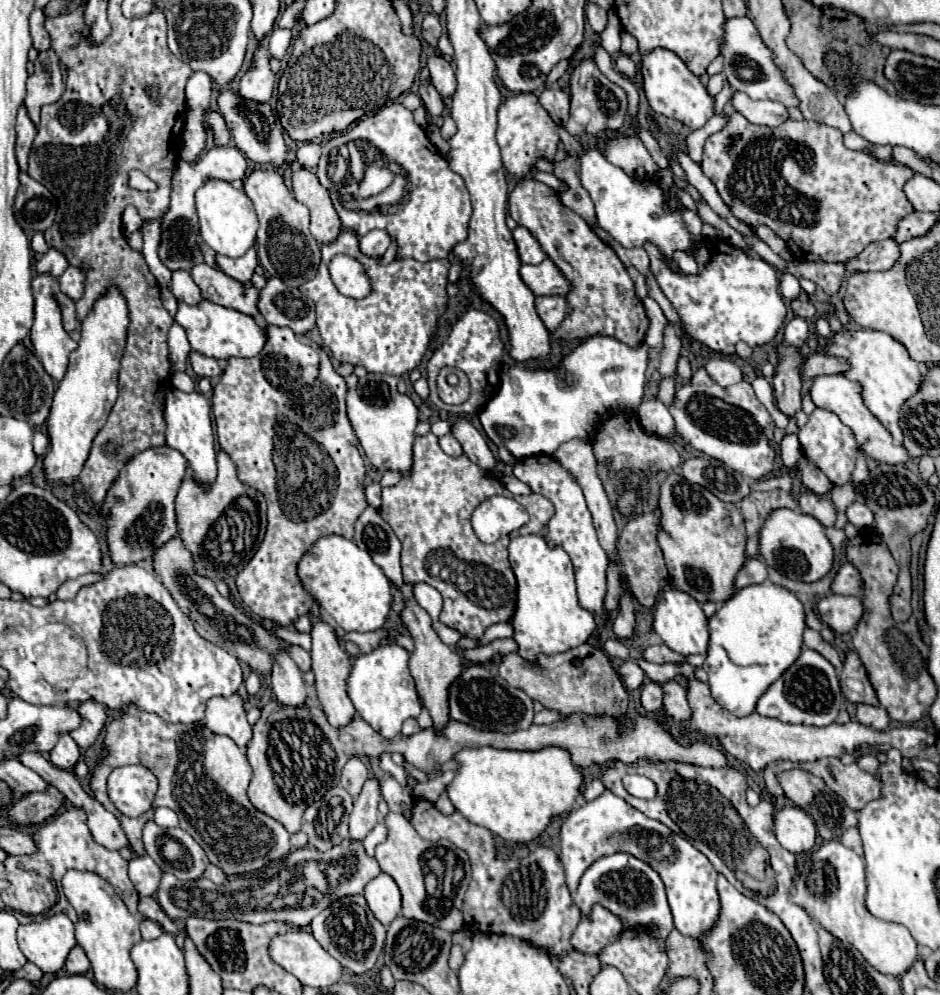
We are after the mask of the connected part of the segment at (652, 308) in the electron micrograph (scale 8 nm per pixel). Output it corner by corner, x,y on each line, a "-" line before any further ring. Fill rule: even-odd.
646,297
644,301
644,309
646,309
646,317
648,317
648,331
646,331
646,343
652,349
652,357
658,357
658,351
662,349
662,337
664,337
664,327
666,327
666,317
662,313
662,309
658,307
658,303
652,297

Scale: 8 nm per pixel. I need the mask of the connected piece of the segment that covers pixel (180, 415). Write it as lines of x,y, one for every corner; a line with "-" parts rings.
172,387
164,397
164,421
166,421
166,445
180,451
188,459
192,477
196,477
200,485
210,485
216,479
216,449
214,449
210,401
198,391
182,393

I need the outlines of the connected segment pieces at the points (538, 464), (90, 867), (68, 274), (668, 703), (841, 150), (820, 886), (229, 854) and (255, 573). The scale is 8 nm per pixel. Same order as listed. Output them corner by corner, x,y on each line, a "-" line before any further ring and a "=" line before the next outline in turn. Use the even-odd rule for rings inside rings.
536,455
536,457
526,457
518,459
514,463
514,477
520,479
522,483
530,485
534,493
540,493
548,497
554,507
556,515
552,521
548,521
544,535
550,545
560,545
572,559
574,573
576,573
576,585
578,585
578,601
584,609
590,613
600,613
604,615
604,593
606,593
606,569
608,569
608,557
604,549
598,543
596,529
592,525
592,515
586,507
586,499
582,493
582,487
578,485
576,477
564,469
554,457
550,455
=
68,809
52,819
46,819
40,829
36,829
32,833
32,839
38,847
36,853
32,853
32,859
46,859
54,873
52,877
56,879
56,887
58,887
58,903
52,907
52,913
64,913
70,921
76,923
76,913
72,913
72,905
68,905
68,899
62,893
62,877
68,869
80,869
80,871
94,871
100,877
108,879
112,883
112,887
116,889
116,893
120,895
120,899
128,905
128,911
134,915
138,911
138,893
132,885
132,881
128,879
128,861
120,855
120,853
112,853
100,845
96,845
88,833
88,825
86,825
86,813
82,809
=
68,267
62,277
58,279
60,281
60,291
66,293
68,297
72,297
72,301
78,301
82,295
84,295
84,281
86,281
86,275
82,269
78,267
=
666,681
662,685
664,689
664,711
666,715
674,721
688,721
692,711
690,711
690,703
688,703
688,695
686,695
686,687
678,681
=
732,113
728,125
706,139
702,157
704,175
716,185
732,215
750,229
768,225
790,247
798,261
848,263
874,241
894,237
898,221
914,211
902,187
914,171
906,165
876,161
868,153
852,151
842,143
842,133
816,121
788,119
778,127
750,123
744,115
=
826,841
816,853
810,855
798,881
792,899
808,909
808,913
834,937
856,947
862,957
880,973
900,977
916,961
916,941
910,931
900,923
888,923
874,917
864,905
866,893
866,865
860,855
844,847
840,841
=
128,705
120,717
106,725
104,749
108,755
92,771
90,789
96,801
118,817
120,827
136,855
144,855
142,827
148,819
152,819
156,807
174,809
178,813
180,827
190,833
194,841
206,851
210,863
220,867
228,877
260,871
290,851
290,835
284,825
258,811
246,797
252,769
246,753
242,753
230,737
216,735
202,723
164,723
160,715
138,709
136,705
-
126,763
142,763
158,779
154,807
136,819
128,819
118,813
106,795
108,775
116,765
=
266,325
266,345
264,349
256,355
256,357
250,357
250,359
236,359
236,357
230,357
228,363
226,363
226,369
220,377
220,381
216,383
214,387
214,395
212,395
212,411
214,411
214,419
216,419
216,425
218,425
218,443
220,447
232,457
232,461
236,463
238,467
238,477
240,481
260,489
266,497
266,503
268,503
268,531
266,531
266,537
260,545
260,549
256,551
256,555
250,559
250,563
238,573
236,577
236,587
238,587
238,593
242,597
242,601
262,619
268,619
268,621
274,621
282,627
288,627
294,619
298,619
300,615
306,615
308,609
312,607
314,603
314,597
304,589
300,577
298,577
298,561
314,547
314,543
320,539
320,537
326,537
326,535
340,535
340,537
346,537
346,539
352,539
354,537
354,523
356,523
356,517
368,507
366,503
366,497
364,497
364,477
366,477
366,469
364,469
364,459
358,451
358,439
354,435
354,429
346,417
346,381
342,375
336,373
328,353
322,351
322,347
312,341
310,337
304,337
304,335
296,335
292,329
288,327
278,327
278,325

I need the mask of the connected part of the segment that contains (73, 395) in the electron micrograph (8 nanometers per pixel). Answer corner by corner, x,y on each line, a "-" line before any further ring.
110,285
106,293
96,299
90,313
82,321
78,347
70,353
68,371
56,389
48,415
50,451
44,457
44,471
52,485
74,485
84,461
88,459
92,439
104,427
112,405
116,403
118,369
126,347
128,323
128,305
116,285

